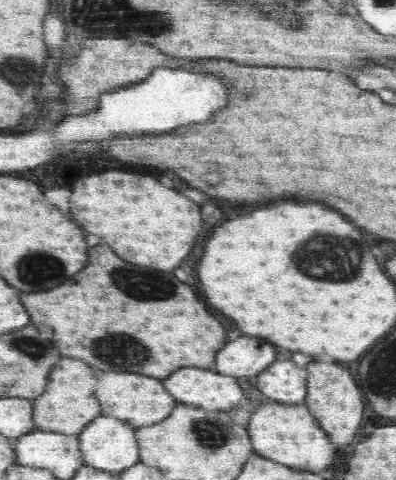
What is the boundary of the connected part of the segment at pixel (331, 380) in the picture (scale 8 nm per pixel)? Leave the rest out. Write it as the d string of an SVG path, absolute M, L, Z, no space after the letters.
M314 361L306 369L308 369L308 381L305 404L309 412L328 434L328 438L332 439L333 444L352 443L356 437L356 431L362 425L362 411L364 411L364 397L362 397L360 389L356 387L354 377L350 375L348 369L344 369L336 363Z

